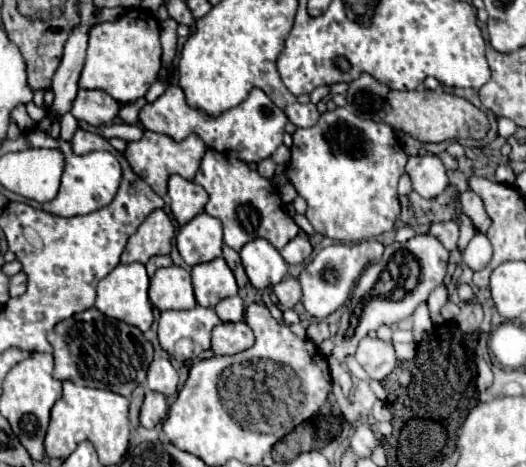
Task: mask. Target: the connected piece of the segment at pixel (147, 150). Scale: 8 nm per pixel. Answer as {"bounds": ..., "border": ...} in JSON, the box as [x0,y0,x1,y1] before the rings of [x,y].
{"bounds":[124,130,206,198],"border":[[[144,130],[144,136],[138,142],[128,144],[124,156],[130,162],[132,170],[136,170],[136,174],[140,174],[152,186],[152,190],[164,198],[166,196],[166,184],[168,184],[168,178],[172,174],[180,174],[186,180],[194,180],[204,152],[206,152],[206,144],[196,134],[190,134],[182,142],[174,142],[172,138],[168,138],[164,134]]]}

